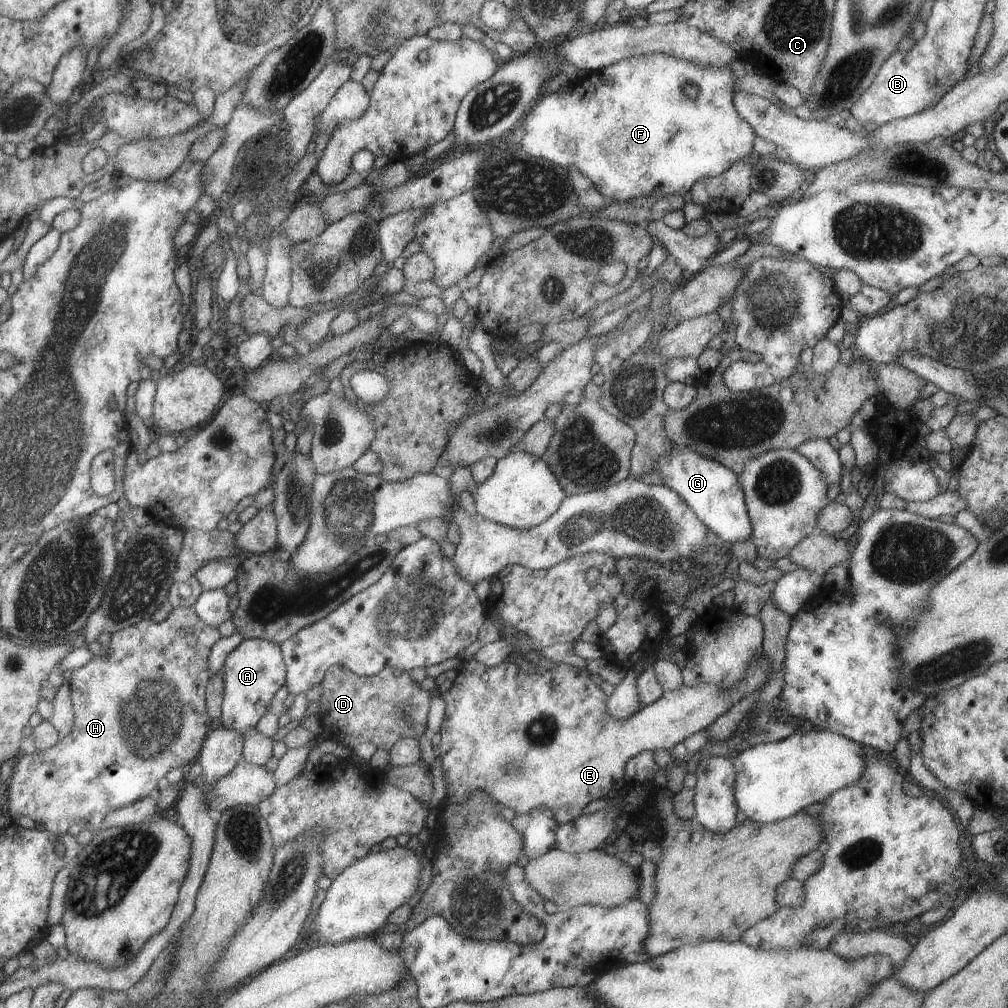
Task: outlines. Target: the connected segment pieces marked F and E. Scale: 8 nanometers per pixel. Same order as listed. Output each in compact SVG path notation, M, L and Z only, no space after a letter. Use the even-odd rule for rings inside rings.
M645 53L637 57L624 58L619 62L606 66L601 70L596 70L585 74L585 76L577 76L571 81L573 88L569 92L561 93L555 91L554 93L544 92L537 104L527 111L520 124L524 126L525 134L521 138L521 146L523 150L532 157L539 159L548 159L563 168L568 169L569 166L577 168L583 176L587 177L593 186L597 189L597 192L609 199L609 202L621 202L624 200L633 200L635 197L645 196L658 199L661 196L679 195L682 196L685 192L689 192L691 186L697 182L700 178L712 177L725 172L735 160L741 160L741 158L754 158L753 142L755 138L755 132L745 120L741 120L733 108L731 102L733 91L733 84L735 76L731 74L731 70L725 66L725 68L715 68L715 66L697 66L689 60L683 60L683 58L673 58L669 54L663 53ZM685 82L693 82L697 88L699 88L699 94L697 94L697 100L689 100L683 96L681 92L681 86Z
M759 656L759 658L755 660L755 664L751 664L751 666L747 668L745 676L737 680L737 686L735 686L735 688L725 688L725 690L721 690L721 688L717 688L715 684L709 684L709 682L697 684L697 686L693 686L693 688L683 684L673 690L663 691L663 694L661 694L655 702L643 705L639 712L636 712L625 719L611 718L611 716L605 712L605 700L607 700L607 696L601 691L599 686L594 684L591 680L591 674L585 667L575 668L570 664L559 662L555 667L543 672L543 674L538 674L536 671L528 674L515 664L513 657L489 668L483 666L483 664L479 664L479 661L473 658L469 661L461 660L455 669L446 670L434 678L434 684L436 685L437 690L439 690L438 696L443 700L446 706L445 714L443 715L438 731L440 741L436 748L443 770L445 803L457 804L461 798L467 798L469 792L473 792L473 790L477 789L483 790L485 794L492 796L494 802L500 807L511 808L515 815L527 814L527 812L533 810L549 808L559 825L571 822L575 817L581 815L581 810L583 810L591 800L607 797L607 792L611 790L616 782L623 779L623 775L625 774L625 763L630 758L647 750L671 750L671 747L684 740L687 736L691 736L694 732L707 728L717 716L721 716L725 710L729 710L731 706L736 702L739 702L743 697L746 697L747 695L752 696L753 690L765 682L769 675L767 659L764 658L764 656Z

